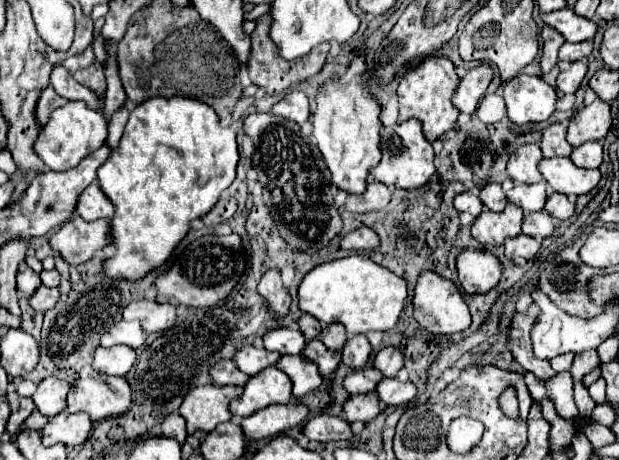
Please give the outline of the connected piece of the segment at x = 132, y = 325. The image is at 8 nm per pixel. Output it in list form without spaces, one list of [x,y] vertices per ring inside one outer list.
[[[121,321],[117,325],[113,325],[103,337],[101,337],[101,345],[103,347],[113,347],[113,345],[129,345],[133,349],[141,347],[147,339],[147,333],[143,331],[141,323],[137,321]]]

